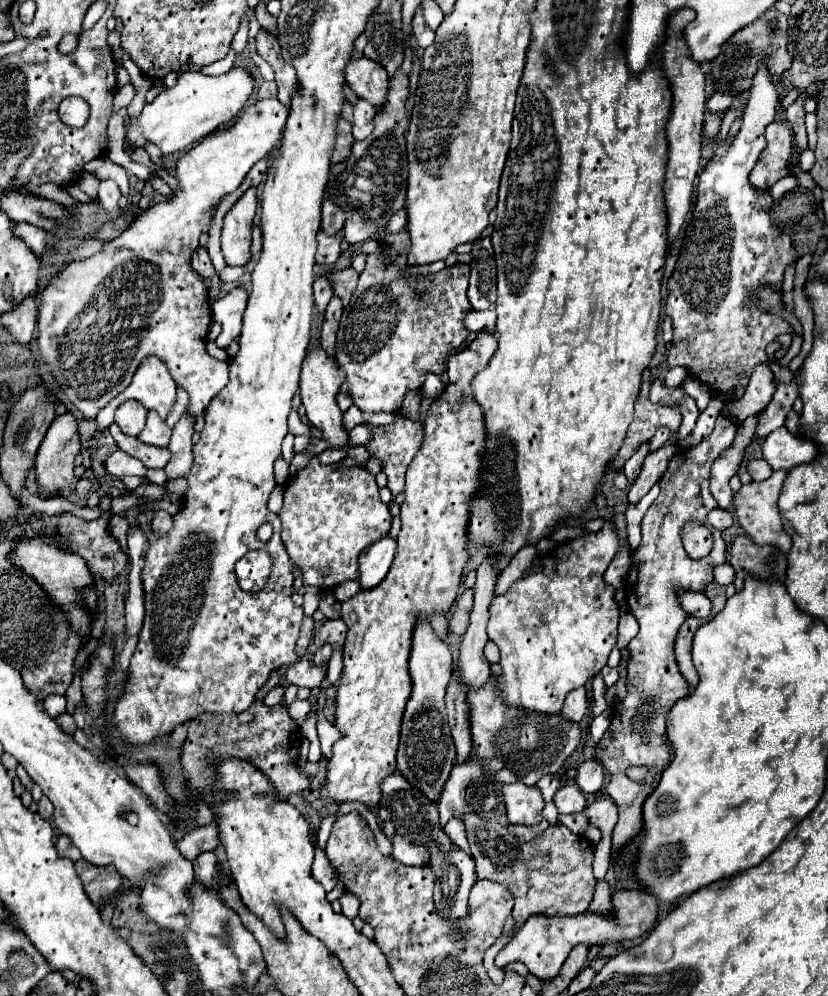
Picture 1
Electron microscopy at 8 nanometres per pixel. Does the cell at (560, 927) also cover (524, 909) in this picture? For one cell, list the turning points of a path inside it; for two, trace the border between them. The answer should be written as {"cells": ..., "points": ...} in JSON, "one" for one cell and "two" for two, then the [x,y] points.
{"cells":"two","points":[[496,958],[496,956],[513,940],[513,937],[517,934],[517,931],[531,917],[537,915],[542,915],[545,917],[568,917],[586,913]]}

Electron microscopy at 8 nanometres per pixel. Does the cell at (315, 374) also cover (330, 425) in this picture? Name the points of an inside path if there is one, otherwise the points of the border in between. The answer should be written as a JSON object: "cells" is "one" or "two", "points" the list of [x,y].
{"cells":"one","points":[[318,400]]}

